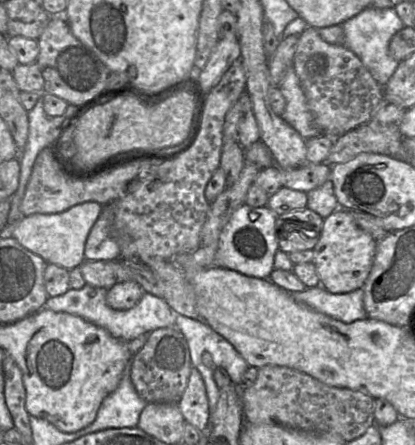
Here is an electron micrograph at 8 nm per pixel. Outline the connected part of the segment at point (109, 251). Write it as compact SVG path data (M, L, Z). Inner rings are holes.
M111 205L103 206L86 240L84 254L87 261L114 261L121 257L119 246L110 235L112 221Z

